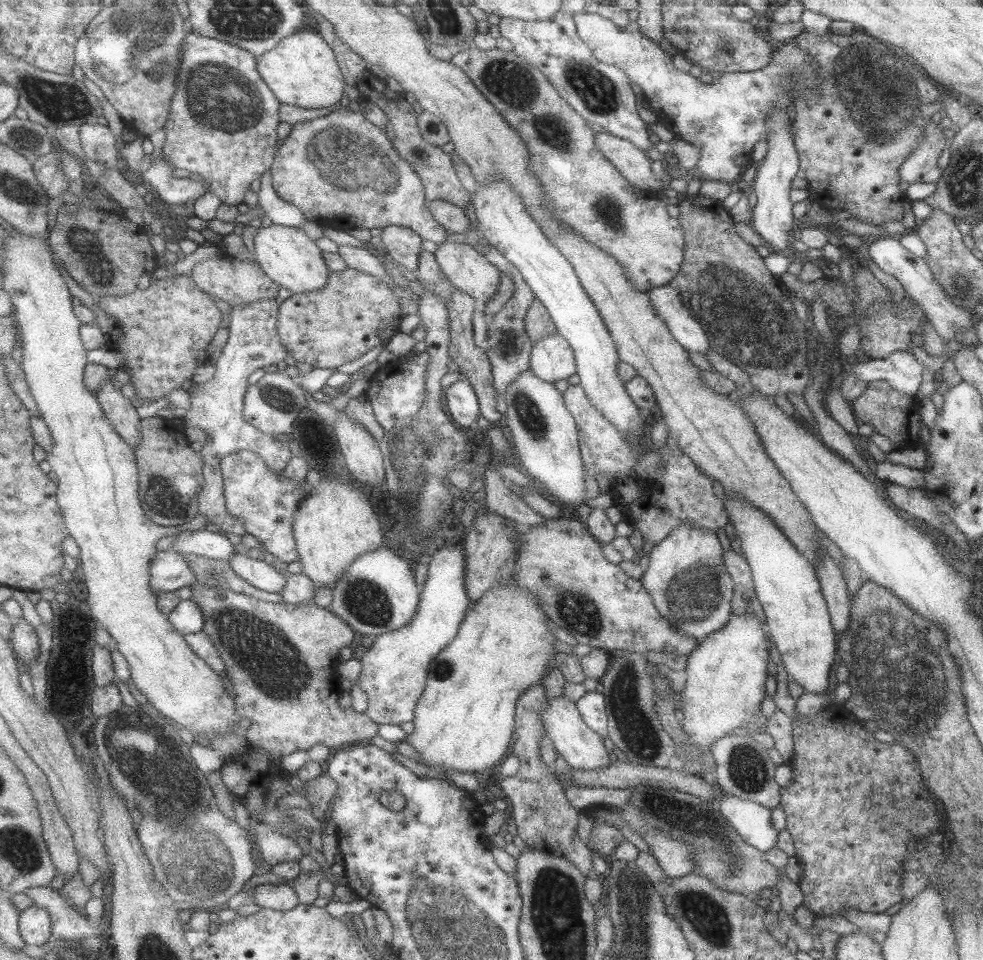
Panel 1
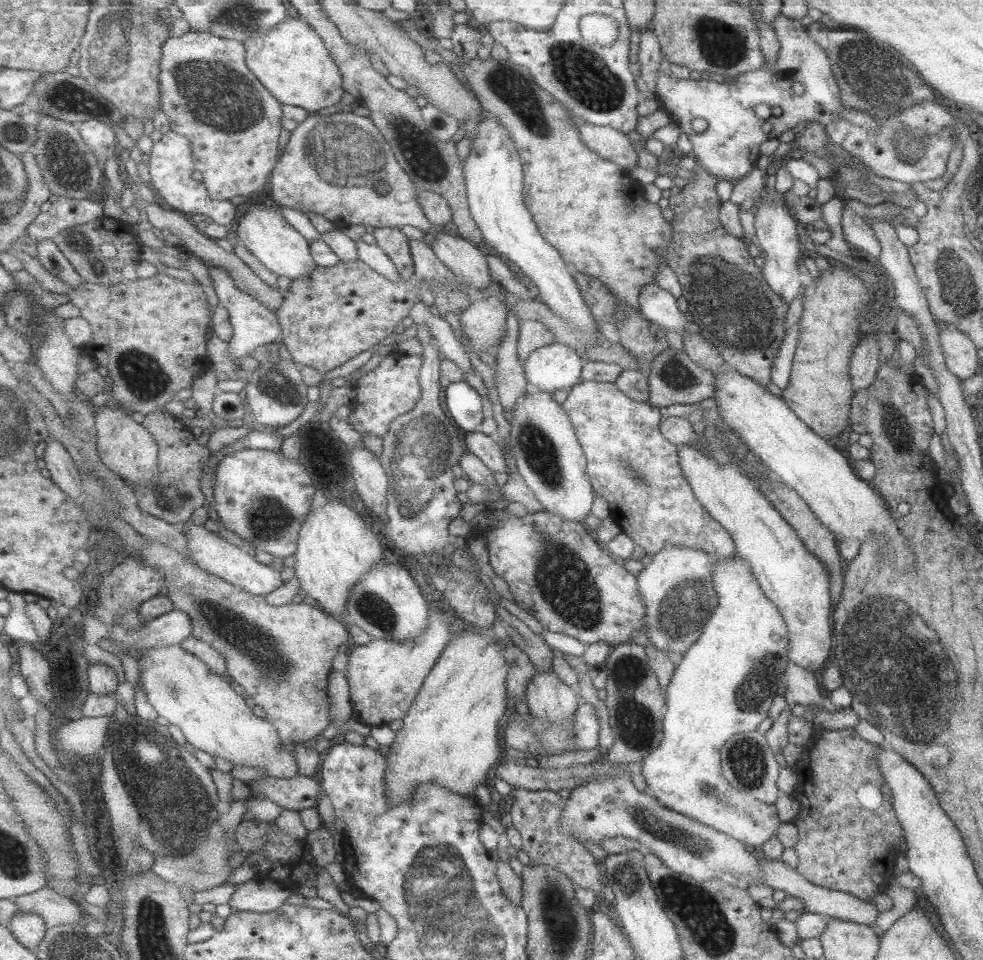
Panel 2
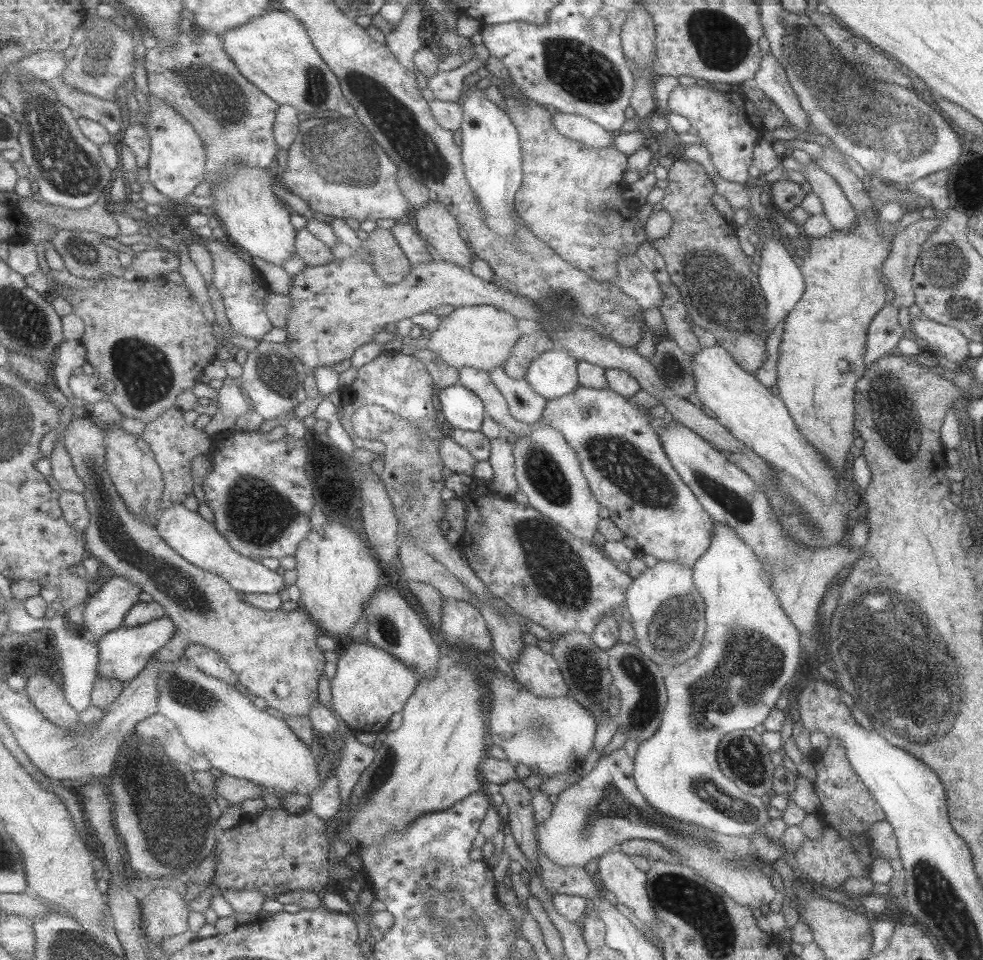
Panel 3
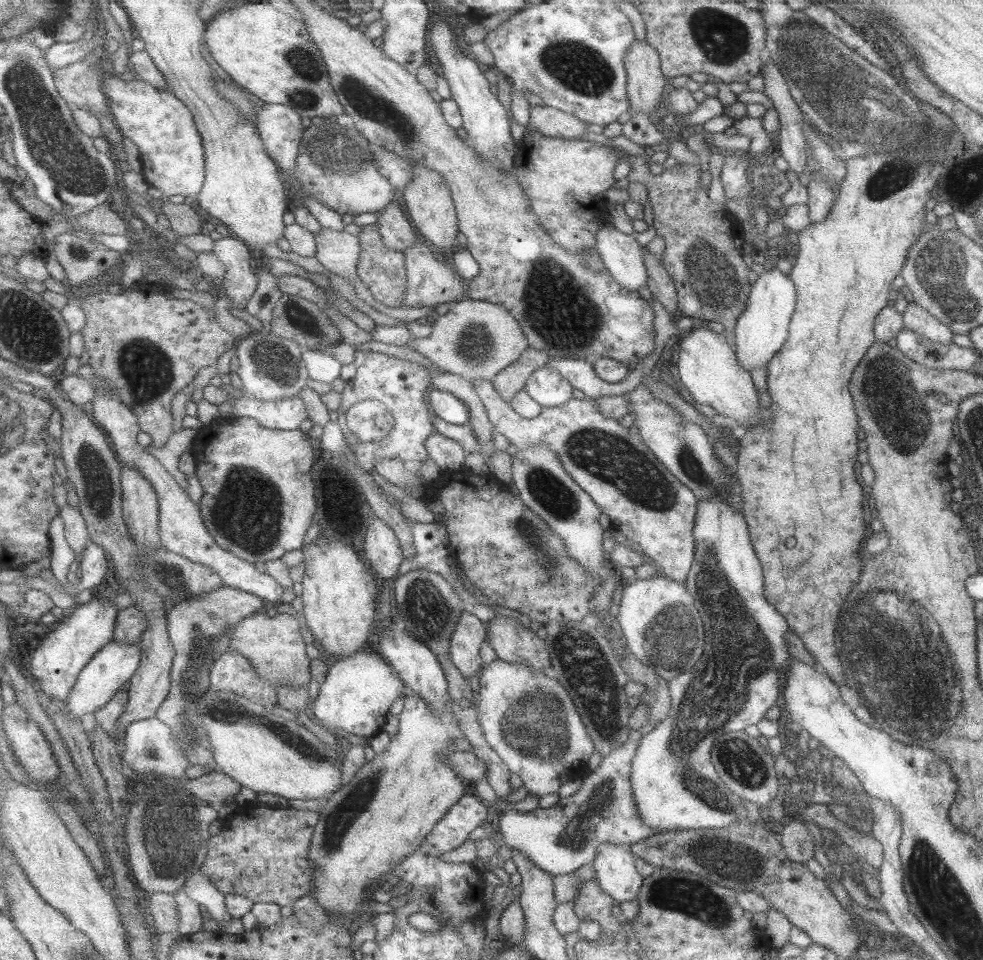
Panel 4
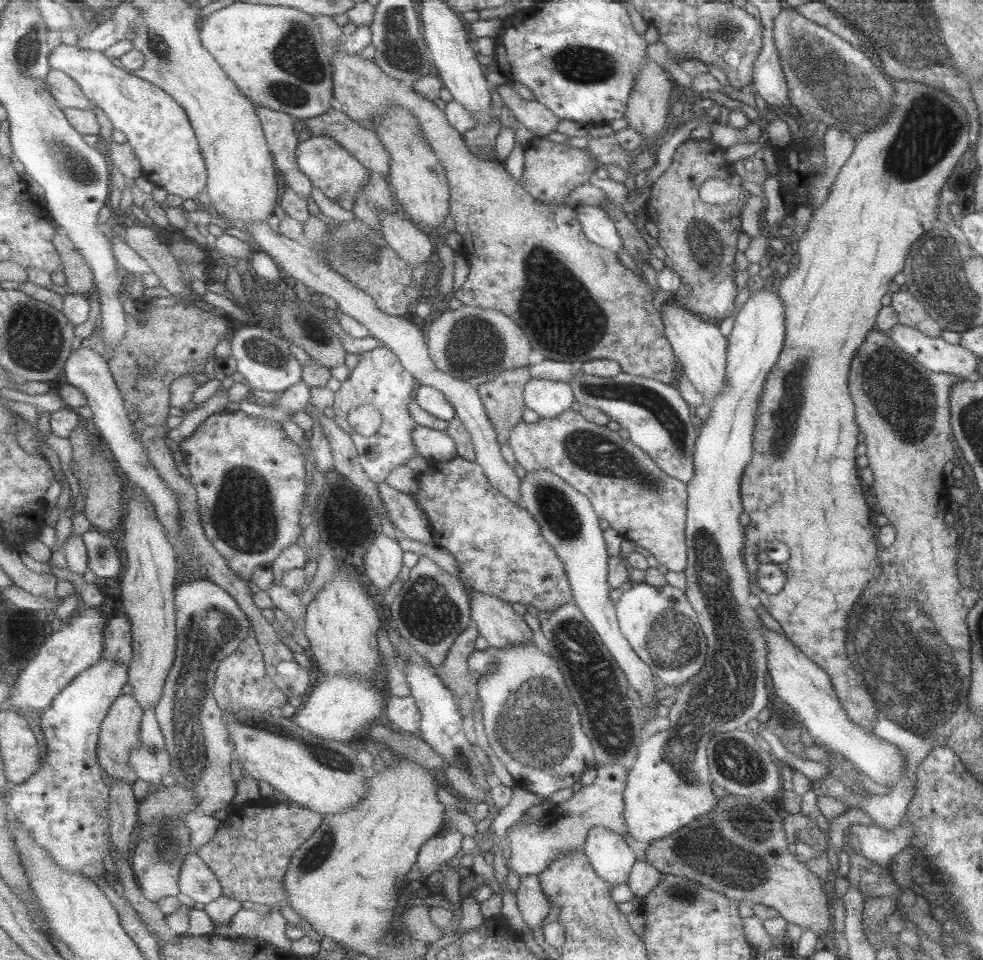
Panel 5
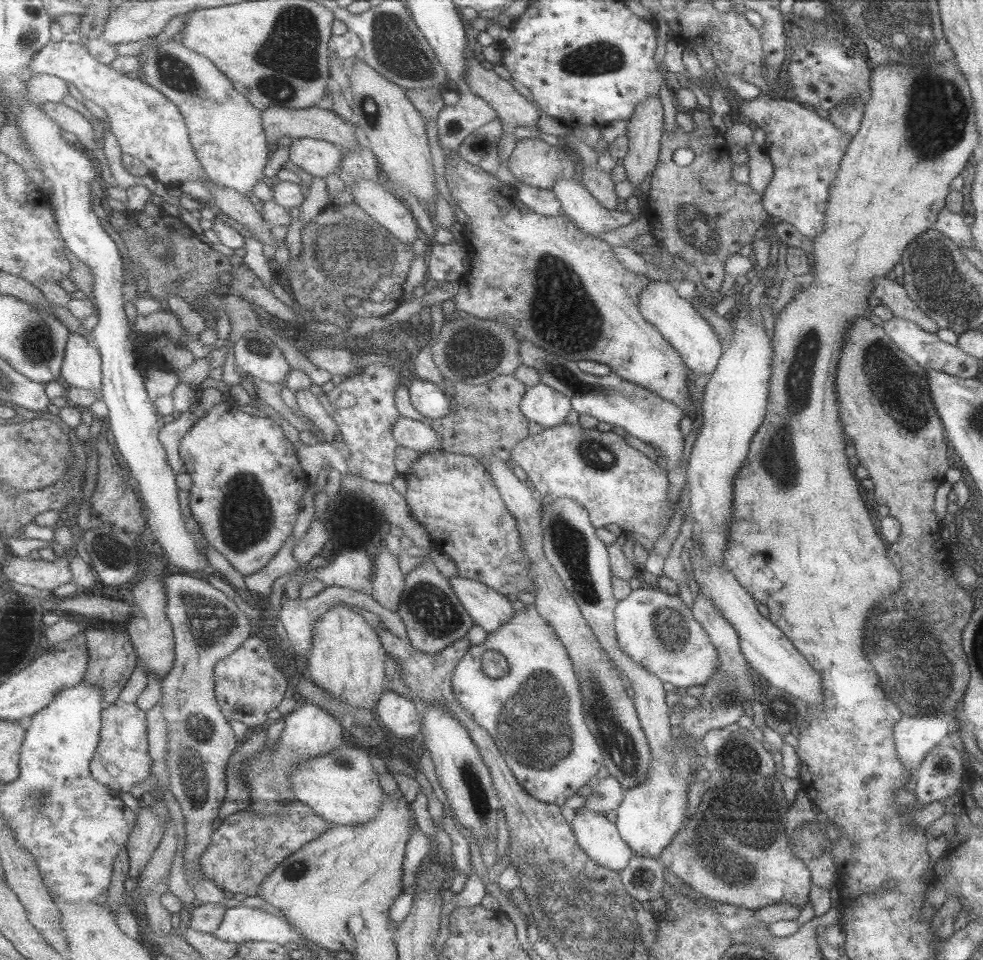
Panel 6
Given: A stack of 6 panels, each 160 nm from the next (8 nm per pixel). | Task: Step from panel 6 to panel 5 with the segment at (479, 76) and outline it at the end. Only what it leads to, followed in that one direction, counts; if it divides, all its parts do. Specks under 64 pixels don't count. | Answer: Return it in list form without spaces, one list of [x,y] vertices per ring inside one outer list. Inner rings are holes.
[[[507,84],[492,87],[503,97],[504,104],[513,112],[516,121],[524,125],[525,129],[532,131],[539,137],[548,137],[556,132],[561,118],[552,109],[537,99],[525,100],[521,98],[511,86]]]

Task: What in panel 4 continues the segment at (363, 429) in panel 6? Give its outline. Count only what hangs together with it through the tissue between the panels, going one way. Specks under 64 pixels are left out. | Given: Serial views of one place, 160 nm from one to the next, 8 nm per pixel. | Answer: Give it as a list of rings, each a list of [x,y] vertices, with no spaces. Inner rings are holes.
[[[379,351],[355,352],[353,364],[356,375],[346,381],[342,393],[342,405],[338,411],[338,424],[341,425],[354,454],[360,465],[374,476],[377,475],[378,460],[395,458],[404,460],[408,465],[415,466],[430,458],[425,441],[431,434],[437,433],[433,425],[430,392],[433,390],[430,369],[413,361],[389,356]],[[367,399],[379,399],[392,412],[396,425],[392,431],[380,441],[370,444],[362,441],[348,425],[347,413],[353,405]]]

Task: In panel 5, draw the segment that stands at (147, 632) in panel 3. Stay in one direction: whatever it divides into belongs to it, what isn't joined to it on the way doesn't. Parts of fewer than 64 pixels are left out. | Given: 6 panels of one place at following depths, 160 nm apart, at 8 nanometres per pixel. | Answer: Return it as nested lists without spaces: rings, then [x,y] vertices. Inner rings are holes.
[[[103,657],[56,696],[52,707],[41,714],[42,719],[39,725],[41,734],[45,738],[45,746],[43,746],[45,756],[40,767],[24,783],[13,784],[9,790],[8,805],[11,813],[32,832],[36,843],[50,852],[64,870],[82,872],[95,882],[111,866],[110,837],[112,834],[109,818],[110,788],[105,784],[101,774],[98,745],[104,720],[113,703],[123,695],[123,686],[129,684],[129,667],[122,662],[107,660]]]

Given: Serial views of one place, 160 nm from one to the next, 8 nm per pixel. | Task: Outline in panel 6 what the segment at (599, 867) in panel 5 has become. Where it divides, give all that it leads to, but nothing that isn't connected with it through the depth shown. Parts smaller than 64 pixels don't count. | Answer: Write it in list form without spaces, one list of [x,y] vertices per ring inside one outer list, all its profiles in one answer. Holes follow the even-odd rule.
[[[579,807],[571,820],[577,844],[598,865],[623,871],[633,857],[616,825],[594,810]]]

